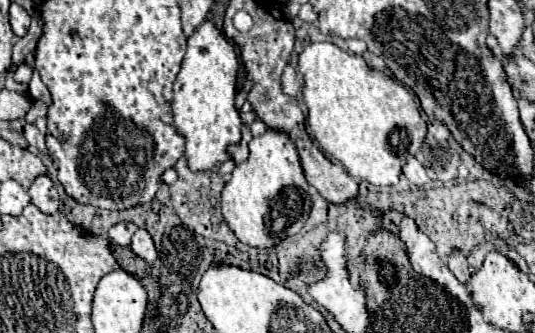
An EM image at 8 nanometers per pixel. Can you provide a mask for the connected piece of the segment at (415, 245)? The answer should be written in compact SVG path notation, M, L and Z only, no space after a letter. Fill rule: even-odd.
M390 211L390 213L382 213L382 215L388 217L398 227L398 235L402 233L402 241L406 243L410 263L412 263L412 267L418 275L430 277L436 283L440 283L442 287L446 287L466 309L476 307L474 301L472 301L472 295L466 289L466 285L460 283L452 275L452 271L446 267L446 263L436 255L436 245L424 233L420 233L416 229L412 219L406 219L398 211Z

